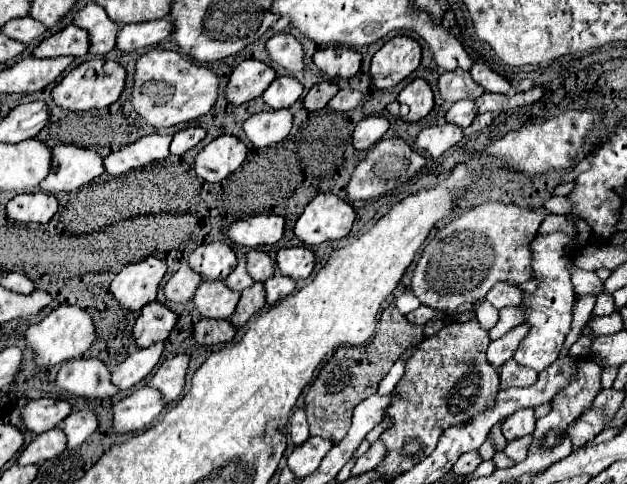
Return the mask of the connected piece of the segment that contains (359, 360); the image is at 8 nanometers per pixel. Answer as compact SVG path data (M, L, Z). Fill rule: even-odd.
M389 305L381 311L377 331L369 343L363 343L363 347L339 347L333 357L321 367L317 379L311 383L307 395L305 395L305 411L307 411L307 421L311 427L311 435L319 437L329 437L333 443L341 441L351 423L353 409L357 403L367 399L369 395L377 393L377 387L381 379L387 375L395 359L405 351L409 345L421 343L423 337L423 327L421 325L411 325L405 315L397 311L395 305ZM349 369L353 369L351 379L349 379Z

